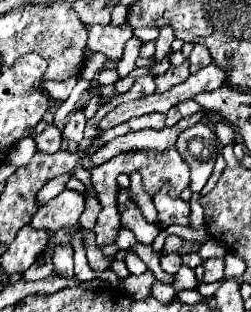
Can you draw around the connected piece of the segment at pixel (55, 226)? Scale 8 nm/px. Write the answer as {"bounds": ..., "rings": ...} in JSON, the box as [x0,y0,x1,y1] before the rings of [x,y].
{"bounds":[30,190,84,232],"rings":[[[64,190],[60,196],[44,204],[34,214],[30,226],[36,230],[58,232],[62,228],[70,228],[78,224],[82,212],[84,212],[84,194],[76,190]]]}

